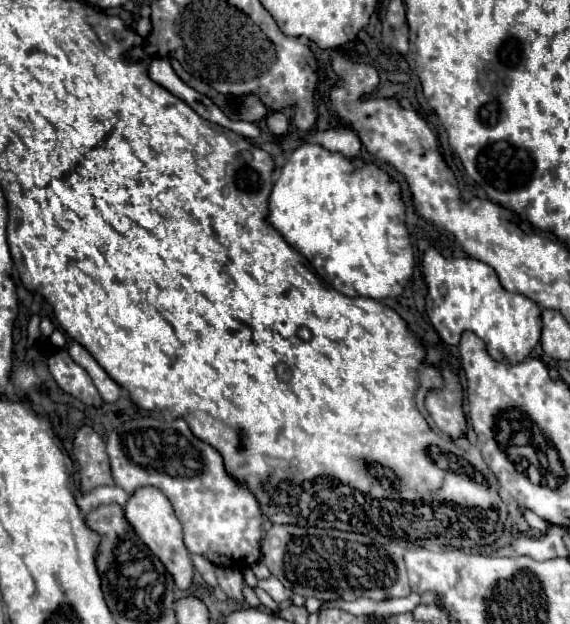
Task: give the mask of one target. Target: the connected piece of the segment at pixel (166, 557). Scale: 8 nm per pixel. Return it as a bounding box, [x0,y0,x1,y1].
[125,486,193,590]

